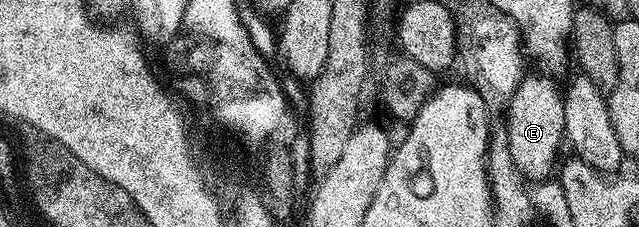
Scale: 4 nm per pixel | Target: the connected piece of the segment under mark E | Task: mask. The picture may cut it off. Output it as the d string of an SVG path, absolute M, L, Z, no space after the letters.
M530 72L521 79L506 106L504 128L508 133L508 151L516 168L533 182L544 182L557 167L557 153L565 139L566 109L560 85L558 87L550 74L538 72Z

